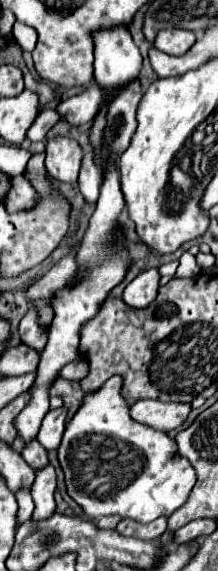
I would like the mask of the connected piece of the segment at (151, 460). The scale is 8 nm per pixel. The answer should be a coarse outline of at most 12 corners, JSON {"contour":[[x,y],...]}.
{"contour":[[110,377],[66,423],[58,461],[90,519],[150,523],[196,473],[130,417]]}

